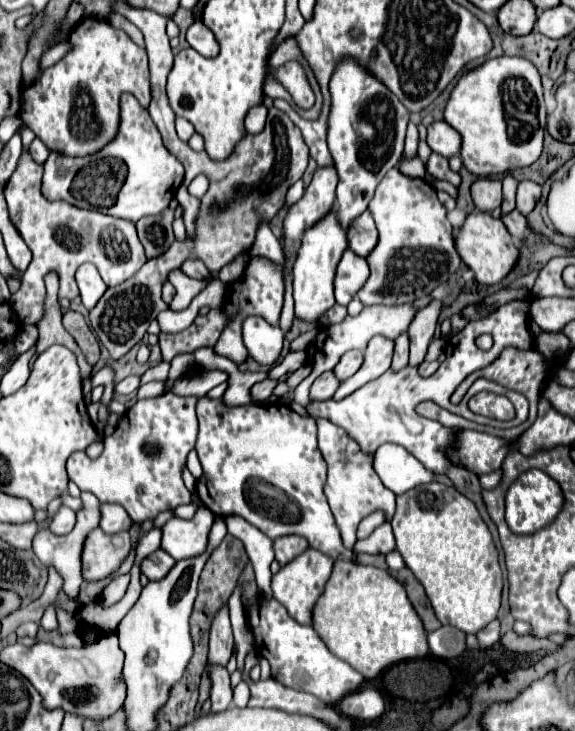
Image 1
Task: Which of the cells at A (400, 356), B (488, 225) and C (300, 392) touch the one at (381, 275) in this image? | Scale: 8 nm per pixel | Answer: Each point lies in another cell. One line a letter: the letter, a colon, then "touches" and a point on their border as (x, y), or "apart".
A: apart
B: touches (455, 246)
C: touches (387, 304)

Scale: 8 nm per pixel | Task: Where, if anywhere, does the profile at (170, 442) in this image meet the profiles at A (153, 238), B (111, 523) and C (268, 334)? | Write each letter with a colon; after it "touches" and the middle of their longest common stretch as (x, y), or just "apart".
A: apart
B: touches (122, 507)
C: apart

